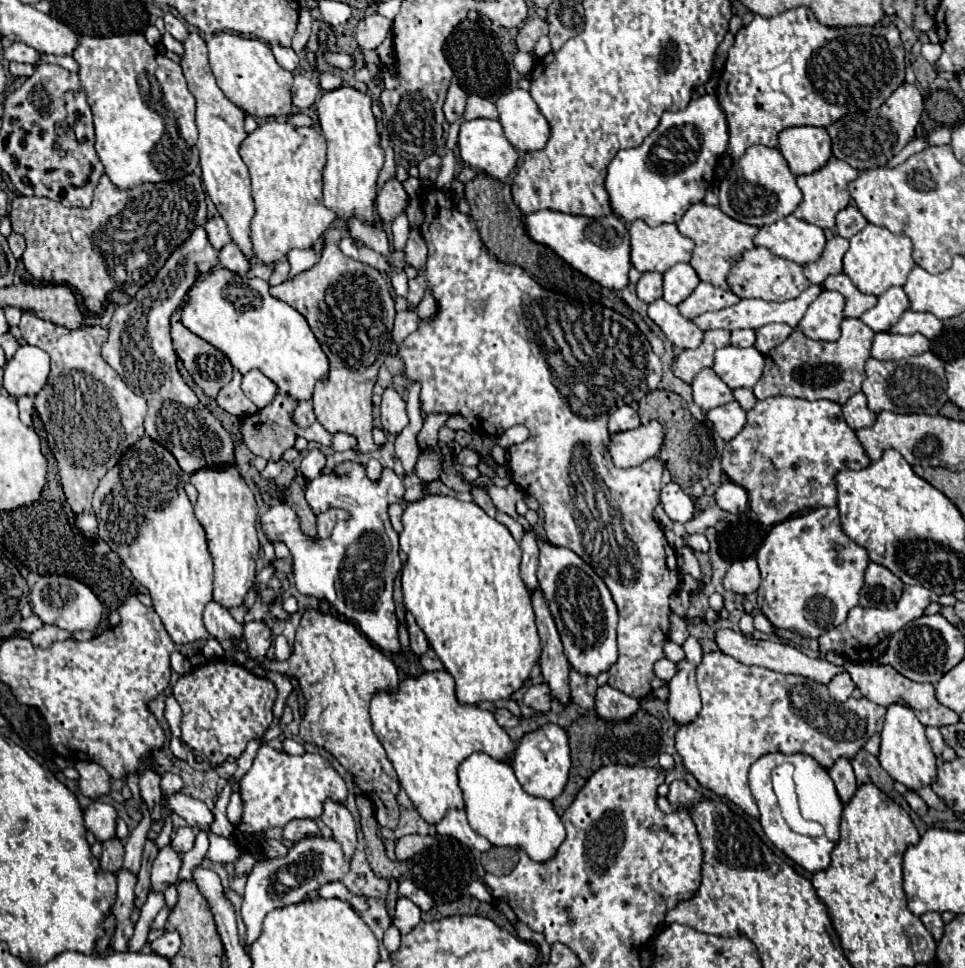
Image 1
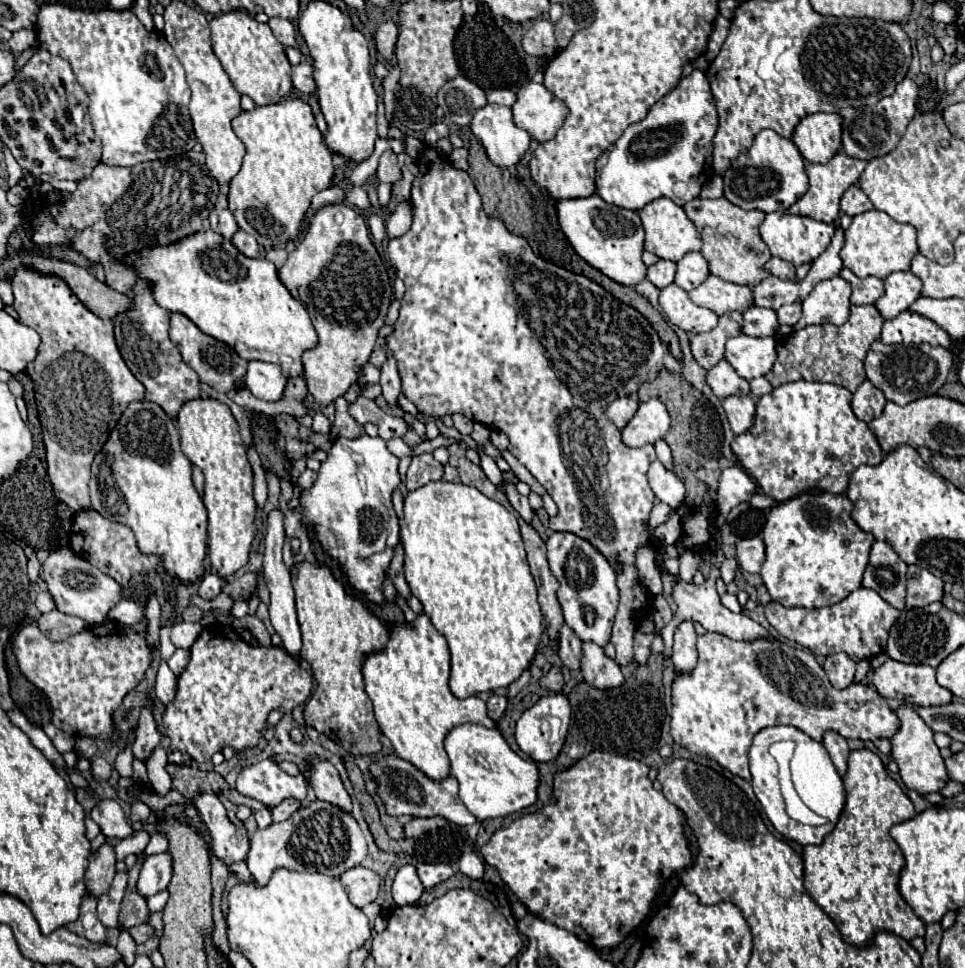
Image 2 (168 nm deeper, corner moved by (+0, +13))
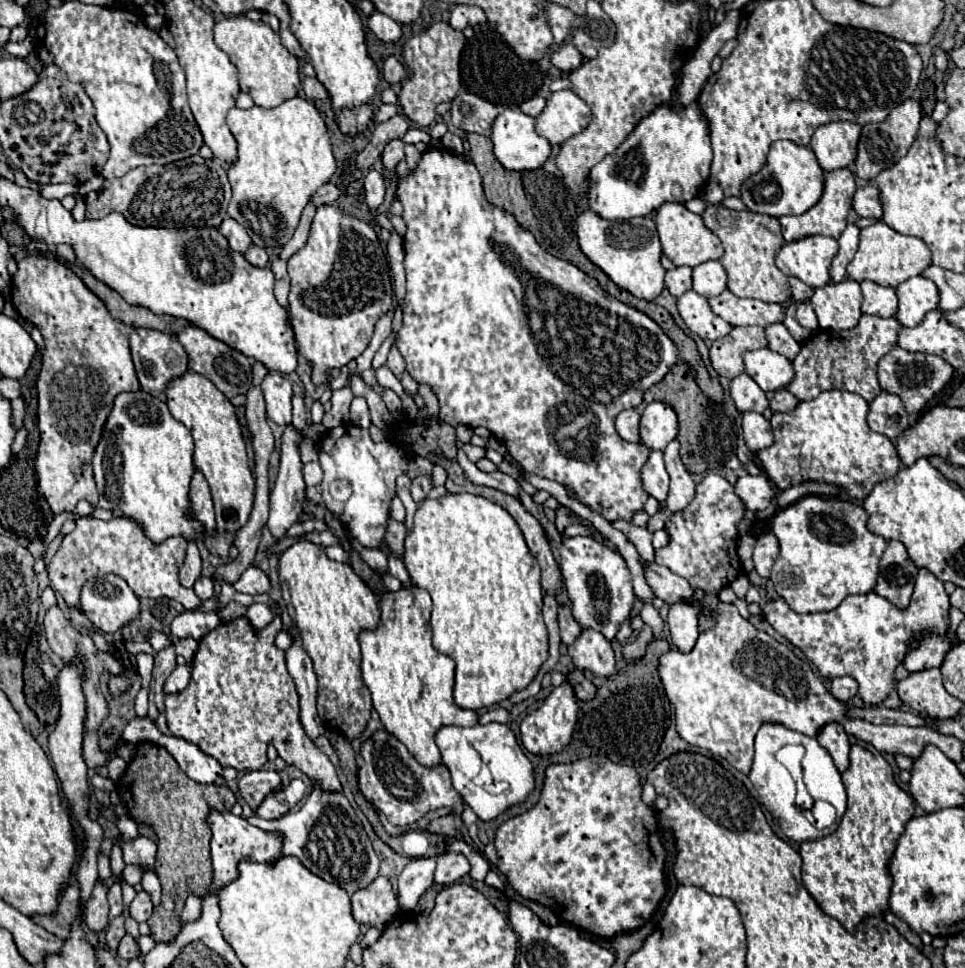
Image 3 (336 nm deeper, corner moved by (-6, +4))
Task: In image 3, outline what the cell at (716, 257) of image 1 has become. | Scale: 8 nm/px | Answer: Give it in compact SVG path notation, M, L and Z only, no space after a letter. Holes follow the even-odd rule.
M722 204L706 206L702 218L704 218L704 224L720 238L726 250L720 262L728 272L728 290L732 294L740 298L756 298L756 300L774 302L774 304L784 304L792 298L788 276L782 274L774 264L778 248L786 244L776 218L766 214L756 214L756 212L728 210Z

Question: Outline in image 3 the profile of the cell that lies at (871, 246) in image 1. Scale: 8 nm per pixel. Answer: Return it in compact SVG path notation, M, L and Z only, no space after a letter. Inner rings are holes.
M876 222L872 226L862 228L860 232L860 248L852 262L848 264L848 278L862 282L862 280L872 280L880 286L890 286L896 288L898 284L906 282L912 276L922 274L924 268L928 268L930 262L930 250L928 246L914 236L904 236L896 230L892 230L884 222Z

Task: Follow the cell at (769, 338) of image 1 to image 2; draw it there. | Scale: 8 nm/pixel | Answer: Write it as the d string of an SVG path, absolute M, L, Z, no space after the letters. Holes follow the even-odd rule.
M792 303L792 305L784 305L776 311L778 315L778 327L784 327L784 325L790 325L794 327L802 315L802 307L798 303Z

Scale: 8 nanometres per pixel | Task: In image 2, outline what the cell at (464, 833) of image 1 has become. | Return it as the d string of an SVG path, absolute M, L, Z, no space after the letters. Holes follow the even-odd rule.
M388 755L382 761L374 763L370 767L370 771L378 779L378 793L386 805L386 813L390 813L392 817L400 817L400 815L436 817L436 815L440 815L460 827L476 823L476 817L464 807L464 803L458 797L458 781L454 777L448 777L446 781L436 783L436 781L428 779L426 775L422 775L414 765L398 759L396 755Z

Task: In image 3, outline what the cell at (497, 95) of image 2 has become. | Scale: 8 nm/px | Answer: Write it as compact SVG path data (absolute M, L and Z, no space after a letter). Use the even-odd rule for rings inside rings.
M536 96L536 98L530 98L530 100L526 100L524 104L520 104L520 110L522 110L524 114L538 116L538 114L542 112L542 108L544 108L544 106L546 106L546 98Z

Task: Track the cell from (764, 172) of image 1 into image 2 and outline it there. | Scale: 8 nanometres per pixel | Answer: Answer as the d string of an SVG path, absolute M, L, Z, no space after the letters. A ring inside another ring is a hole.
M764 129L754 137L752 147L738 155L724 173L724 197L742 209L758 209L762 213L788 209L808 189L808 175L802 165L802 155L790 139Z

